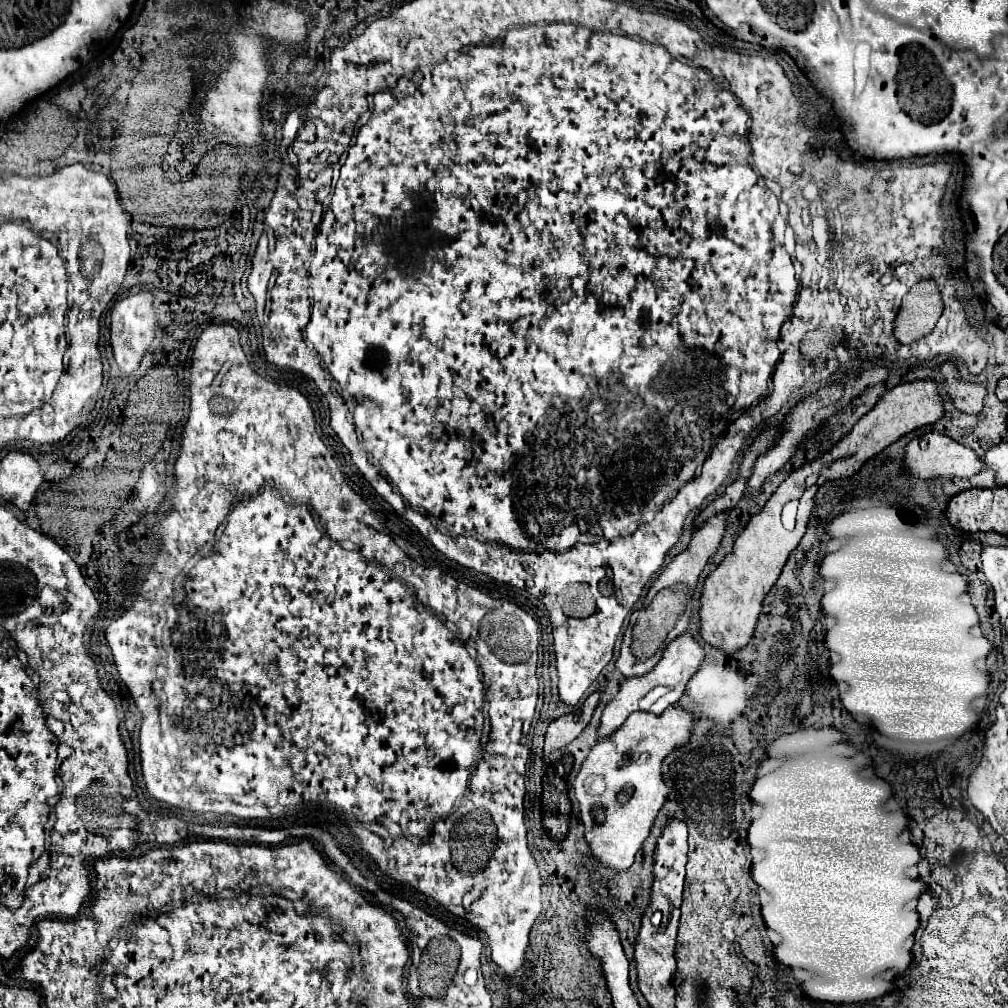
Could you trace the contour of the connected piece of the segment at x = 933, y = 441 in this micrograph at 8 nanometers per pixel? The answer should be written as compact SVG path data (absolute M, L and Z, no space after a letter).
M928 431L918 439L912 439L906 447L906 467L910 469L910 473L914 477L920 479L932 479L936 475L944 475L944 477L972 477L980 471L986 469L986 463L970 449L964 447L960 443L956 443L954 439L938 433L938 431Z

